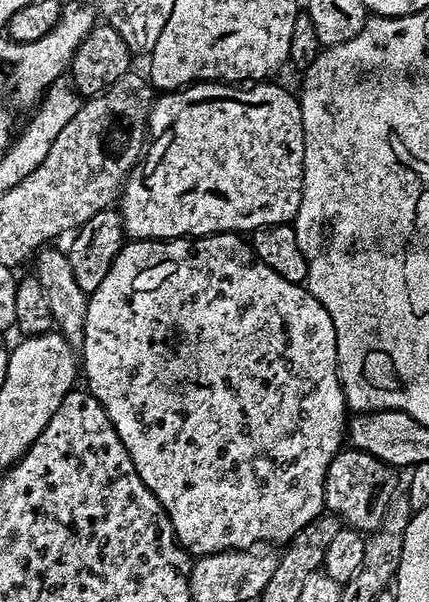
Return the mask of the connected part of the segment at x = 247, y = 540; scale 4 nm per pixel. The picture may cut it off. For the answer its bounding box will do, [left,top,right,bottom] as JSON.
[80,233,348,555]

